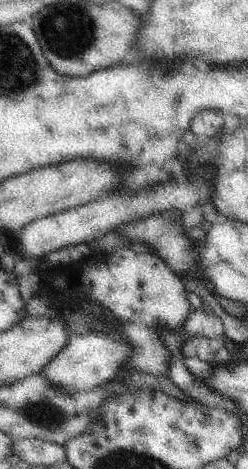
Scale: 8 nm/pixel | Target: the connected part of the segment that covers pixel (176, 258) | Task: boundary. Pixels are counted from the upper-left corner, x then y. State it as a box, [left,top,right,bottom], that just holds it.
[120,212,200,274]

